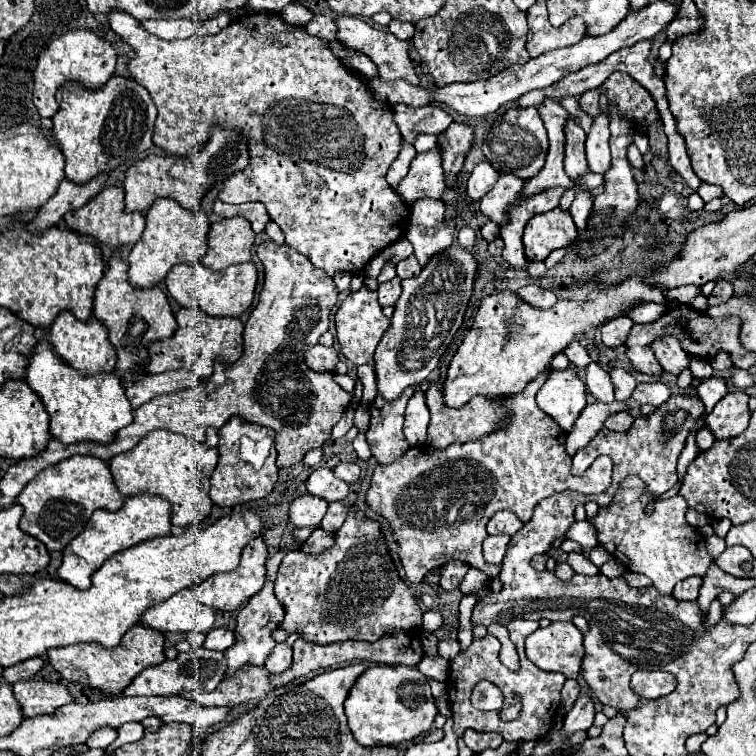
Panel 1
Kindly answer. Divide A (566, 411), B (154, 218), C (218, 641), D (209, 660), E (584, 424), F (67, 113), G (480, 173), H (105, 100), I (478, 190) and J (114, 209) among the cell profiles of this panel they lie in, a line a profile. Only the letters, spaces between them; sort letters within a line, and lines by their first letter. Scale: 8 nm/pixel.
A
B
C
D
E
F H
G I
J

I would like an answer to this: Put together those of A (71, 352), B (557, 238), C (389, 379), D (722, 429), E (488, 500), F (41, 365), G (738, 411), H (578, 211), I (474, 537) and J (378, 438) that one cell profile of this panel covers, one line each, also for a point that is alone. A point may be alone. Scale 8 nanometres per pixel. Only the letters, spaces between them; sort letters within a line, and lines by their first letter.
A
B
C
D G
E I
F
H
J

